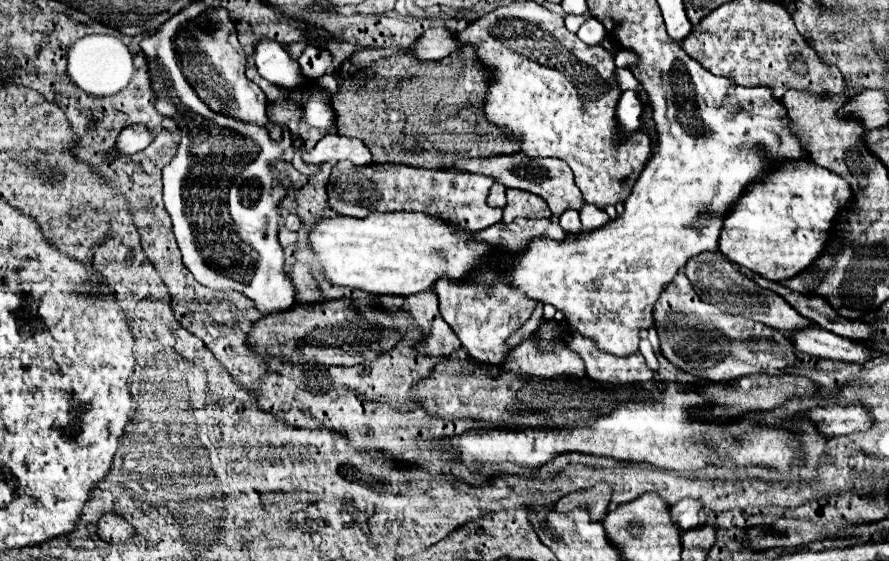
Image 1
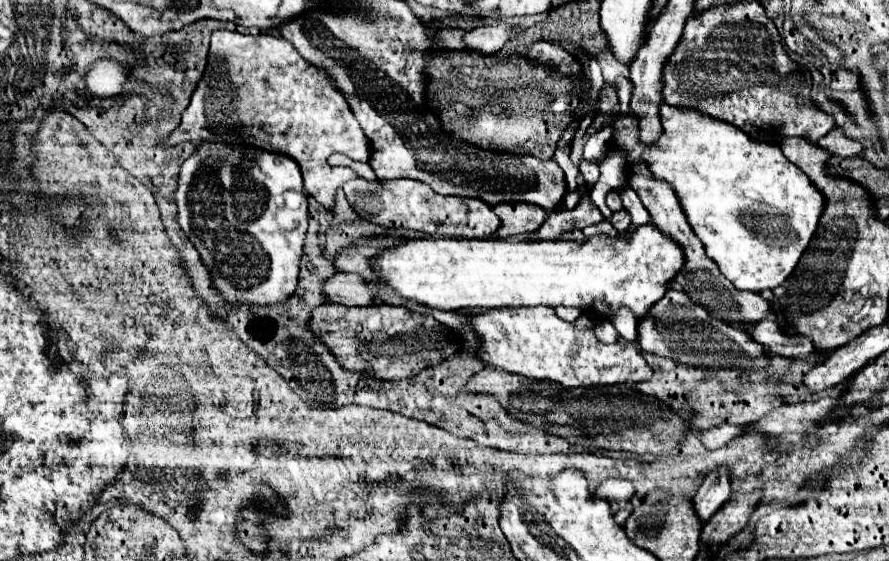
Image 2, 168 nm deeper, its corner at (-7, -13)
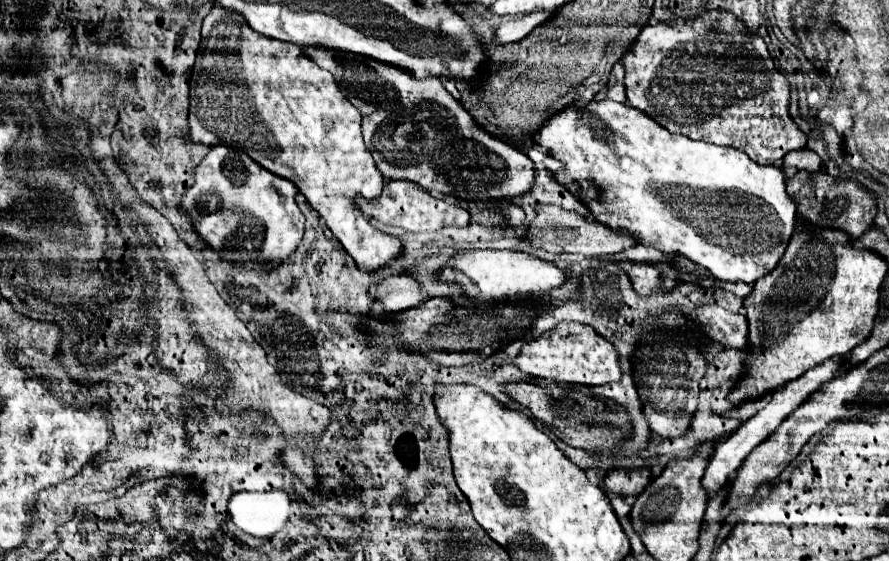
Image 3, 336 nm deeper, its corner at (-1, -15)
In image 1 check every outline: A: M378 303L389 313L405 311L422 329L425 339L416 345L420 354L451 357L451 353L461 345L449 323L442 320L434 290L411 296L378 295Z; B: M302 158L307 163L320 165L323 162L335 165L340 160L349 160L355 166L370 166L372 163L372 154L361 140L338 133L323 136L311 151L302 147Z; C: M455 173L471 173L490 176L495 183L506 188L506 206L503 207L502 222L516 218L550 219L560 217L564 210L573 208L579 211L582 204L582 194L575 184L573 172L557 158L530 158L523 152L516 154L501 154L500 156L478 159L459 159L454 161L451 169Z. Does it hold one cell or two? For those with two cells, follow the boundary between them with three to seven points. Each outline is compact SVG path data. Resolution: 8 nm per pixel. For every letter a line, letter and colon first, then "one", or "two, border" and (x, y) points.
A: one
B: one
C: two, border (506, 189), (517, 188), (538, 195), (546, 204), (551, 216)

